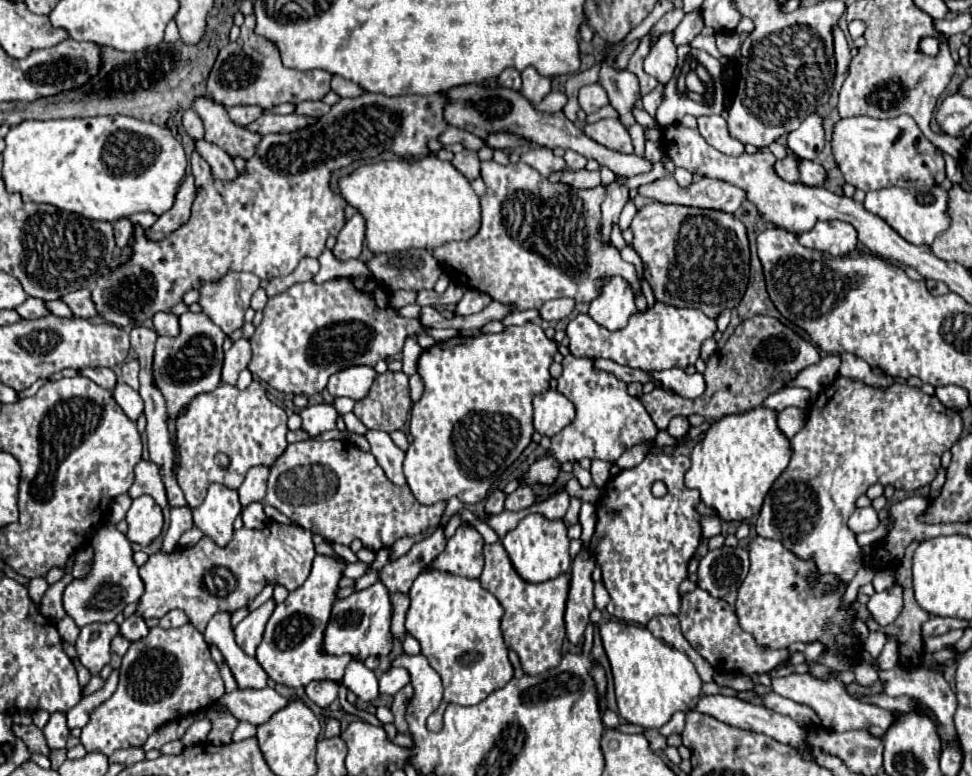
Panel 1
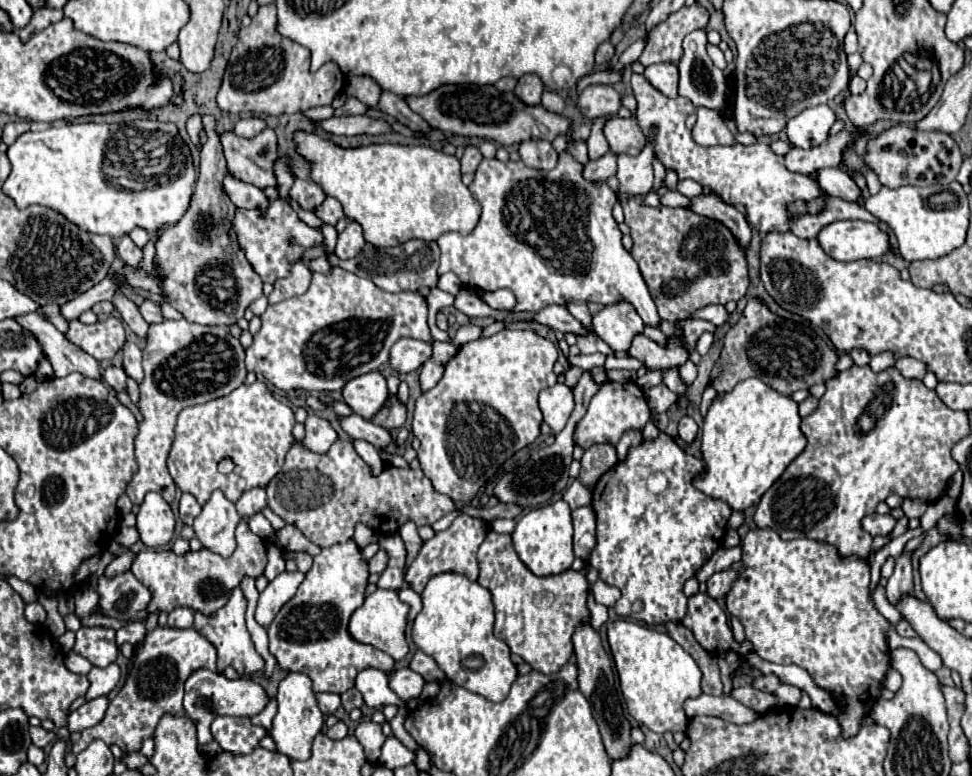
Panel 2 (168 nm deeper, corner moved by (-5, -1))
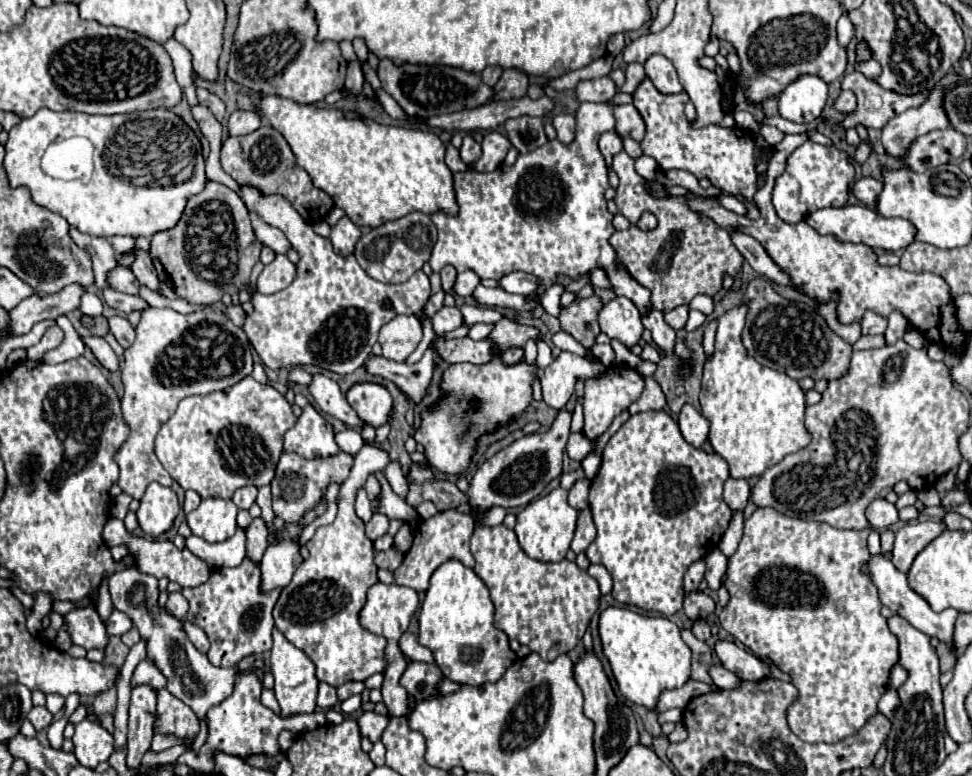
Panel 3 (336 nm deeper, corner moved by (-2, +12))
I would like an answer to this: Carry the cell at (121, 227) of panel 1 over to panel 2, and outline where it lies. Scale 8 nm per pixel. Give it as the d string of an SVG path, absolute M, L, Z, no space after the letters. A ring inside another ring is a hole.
M123 237L123 241L117 241L117 245L119 245L119 257L121 257L121 261L125 265L131 265L131 267L139 267L141 265L143 253L129 237Z

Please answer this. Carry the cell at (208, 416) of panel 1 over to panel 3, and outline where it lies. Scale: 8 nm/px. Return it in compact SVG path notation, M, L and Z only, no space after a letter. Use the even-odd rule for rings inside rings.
M246 376L224 392L184 398L156 436L156 456L184 490L194 490L202 498L230 498L242 486L270 484L284 432L294 424L296 416L284 394Z

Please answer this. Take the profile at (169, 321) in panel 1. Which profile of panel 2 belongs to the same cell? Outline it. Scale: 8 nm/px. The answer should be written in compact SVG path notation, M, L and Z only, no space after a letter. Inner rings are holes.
M145 299L145 301L139 305L139 313L143 315L143 319L145 319L147 323L159 323L159 321L163 321L161 309L159 309L153 301L149 301L149 299Z

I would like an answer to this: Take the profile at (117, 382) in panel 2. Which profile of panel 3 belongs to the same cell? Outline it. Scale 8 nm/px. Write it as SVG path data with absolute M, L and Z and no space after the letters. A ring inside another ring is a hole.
M92 336L92 338L84 338L84 344L90 346L90 350L94 352L94 356L98 358L98 362L110 370L110 372L116 372L118 370L118 358L114 354L114 350L108 346L108 342L104 338L98 338L98 336Z

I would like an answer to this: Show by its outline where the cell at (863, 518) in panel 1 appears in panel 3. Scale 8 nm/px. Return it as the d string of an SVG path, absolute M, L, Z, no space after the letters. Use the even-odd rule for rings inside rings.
M878 498L866 508L866 518L874 530L886 530L898 522L898 510L888 500Z

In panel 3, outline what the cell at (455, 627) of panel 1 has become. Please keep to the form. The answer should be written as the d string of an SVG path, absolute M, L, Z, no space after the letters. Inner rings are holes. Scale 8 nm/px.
M448 560L430 578L430 588L418 612L418 642L432 650L444 678L470 686L498 682L516 660L516 654L508 646L508 636L494 628L492 618L494 606L486 584L472 568L458 560Z

